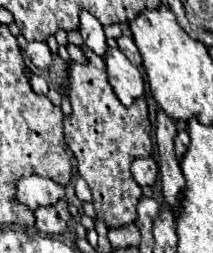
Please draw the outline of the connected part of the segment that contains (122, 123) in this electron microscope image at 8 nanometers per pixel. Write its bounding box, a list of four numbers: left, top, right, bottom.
[63,46,153,228]

